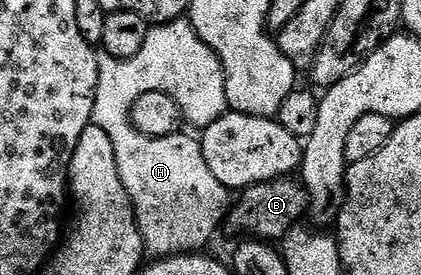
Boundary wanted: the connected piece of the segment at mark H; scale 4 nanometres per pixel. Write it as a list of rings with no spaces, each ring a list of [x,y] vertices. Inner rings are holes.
[[[180,19],[148,28],[145,47],[141,47],[141,51],[137,51],[133,59],[113,59],[113,55],[105,52],[100,52],[98,59],[99,74],[91,119],[97,127],[101,127],[101,131],[105,131],[105,135],[109,135],[113,143],[113,155],[117,155],[117,171],[121,175],[121,183],[125,183],[125,191],[131,197],[144,250],[155,259],[182,257],[184,253],[206,250],[205,247],[214,239],[215,232],[224,228],[233,204],[232,190],[225,188],[213,176],[213,171],[209,171],[202,144],[196,138],[194,141],[193,138],[186,137],[186,132],[183,131],[172,133],[170,137],[146,137],[132,125],[131,112],[141,95],[149,91],[161,91],[168,93],[177,102],[188,124],[191,122],[199,131],[207,129],[229,109],[225,91],[227,74],[223,71],[219,56],[200,39],[190,20]]]

